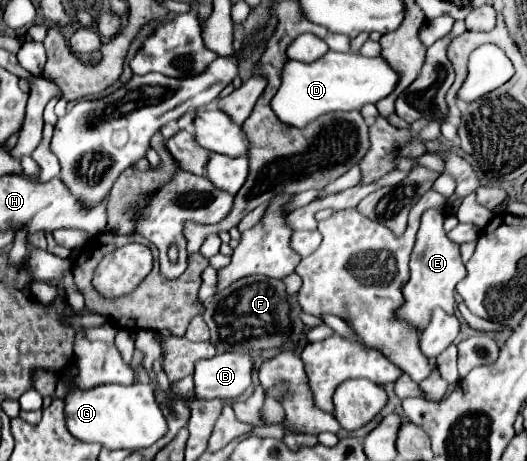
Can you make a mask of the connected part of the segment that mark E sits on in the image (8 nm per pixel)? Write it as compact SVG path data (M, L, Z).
M438 209L424 211L420 229L416 233L416 243L410 255L410 279L402 289L404 305L402 309L396 309L396 317L414 325L416 333L422 333L436 307L444 309L448 315L454 315L456 313L454 293L456 293L456 285L464 279L464 275L466 275L466 267L460 259L458 245L446 237L440 211Z

